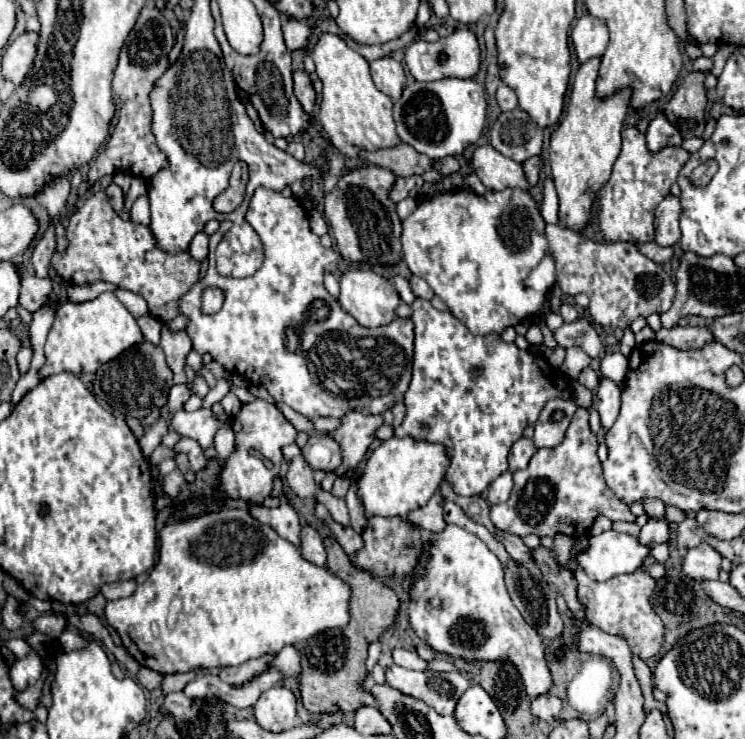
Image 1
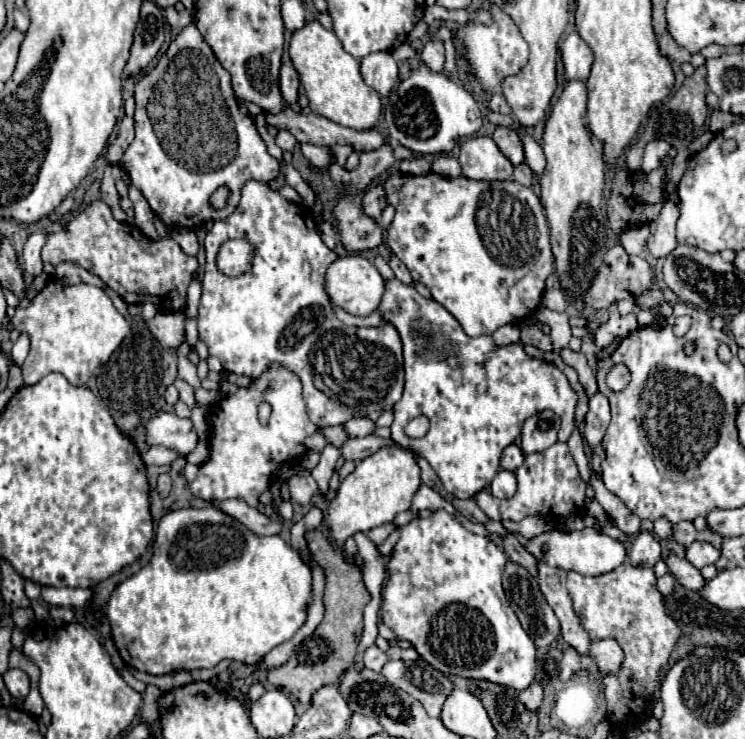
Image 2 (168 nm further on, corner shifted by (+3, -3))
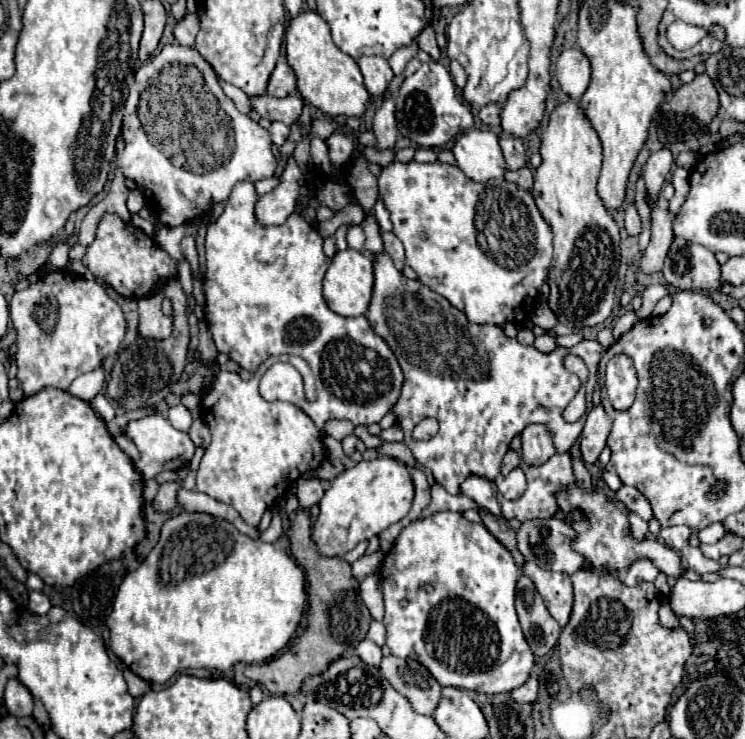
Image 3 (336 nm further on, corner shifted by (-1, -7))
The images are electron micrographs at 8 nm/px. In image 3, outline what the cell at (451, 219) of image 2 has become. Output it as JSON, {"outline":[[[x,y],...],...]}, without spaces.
{"outline":[[[392,161],[390,165],[382,167],[382,175],[378,177],[378,185],[380,185],[380,197],[386,205],[386,209],[390,211],[390,219],[392,219],[392,225],[394,225],[392,233],[404,243],[406,265],[410,265],[418,273],[418,279],[424,285],[428,285],[428,287],[432,287],[432,291],[438,291],[440,295],[444,295],[454,307],[460,307],[468,315],[468,319],[472,319],[472,323],[496,323],[498,327],[504,327],[504,323],[522,319],[518,315],[526,315],[526,311],[530,309],[530,303],[536,303],[536,295],[538,295],[540,287],[534,287],[534,285],[538,285],[546,279],[548,267],[550,267],[550,261],[552,261],[552,231],[548,231],[548,223],[544,223],[530,191],[526,191],[526,189],[522,189],[514,183],[508,183],[502,177],[490,179],[486,183],[476,183],[476,181],[468,179],[456,165],[440,163],[440,161],[434,161],[434,163]]]}

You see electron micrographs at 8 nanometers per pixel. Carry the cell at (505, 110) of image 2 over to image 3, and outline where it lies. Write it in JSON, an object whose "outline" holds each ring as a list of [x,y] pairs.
{"outline":[[[490,103],[490,105],[486,105],[486,107],[482,107],[480,111],[478,111],[478,117],[482,119],[482,123],[486,123],[486,125],[500,125],[500,105],[496,105],[496,103]]]}

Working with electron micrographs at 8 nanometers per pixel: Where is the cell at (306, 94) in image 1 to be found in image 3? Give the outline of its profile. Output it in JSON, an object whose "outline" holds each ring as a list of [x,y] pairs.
{"outline":[[[282,51],[278,57],[278,63],[268,79],[266,93],[274,95],[274,97],[284,97],[284,95],[290,95],[292,91],[296,91],[296,75],[294,75],[292,67],[286,63],[286,55]]]}

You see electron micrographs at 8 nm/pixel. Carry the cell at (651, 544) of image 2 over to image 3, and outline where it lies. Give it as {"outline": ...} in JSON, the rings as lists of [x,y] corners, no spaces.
{"outline":[[[640,559],[628,569],[628,573],[624,577],[624,583],[628,587],[632,587],[632,585],[636,585],[640,581],[654,581],[658,577],[658,573],[660,571],[652,563],[648,563],[648,559]]]}

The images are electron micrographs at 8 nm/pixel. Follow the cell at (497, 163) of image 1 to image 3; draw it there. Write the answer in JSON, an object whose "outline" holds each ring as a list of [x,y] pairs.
{"outline":[[[470,129],[462,133],[456,139],[452,153],[456,157],[456,165],[474,181],[484,183],[506,173],[498,135],[488,129]]]}

